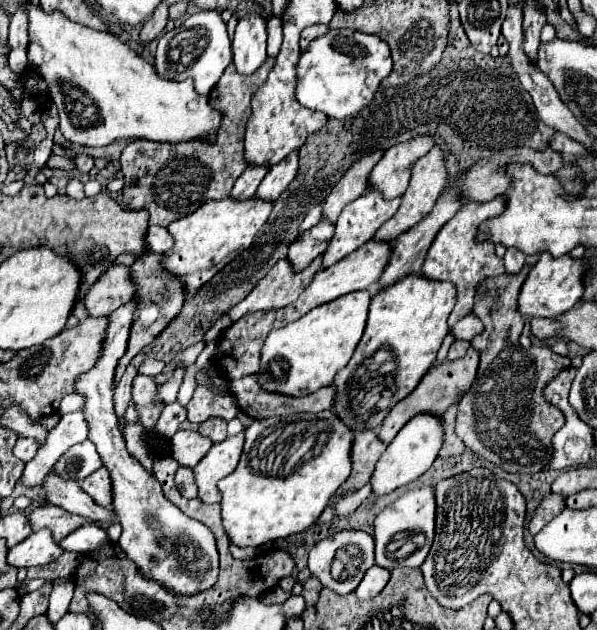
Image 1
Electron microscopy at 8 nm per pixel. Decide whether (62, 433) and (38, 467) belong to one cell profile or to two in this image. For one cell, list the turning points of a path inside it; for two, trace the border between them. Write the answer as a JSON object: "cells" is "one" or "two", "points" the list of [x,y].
{"cells":"one","points":[[52,450]]}

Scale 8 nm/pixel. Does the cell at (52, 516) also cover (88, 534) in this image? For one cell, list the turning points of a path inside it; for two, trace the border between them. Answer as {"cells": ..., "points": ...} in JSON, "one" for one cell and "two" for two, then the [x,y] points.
{"cells":"two","points":[[58,542],[64,540],[66,535],[75,531],[78,527],[92,524]]}

